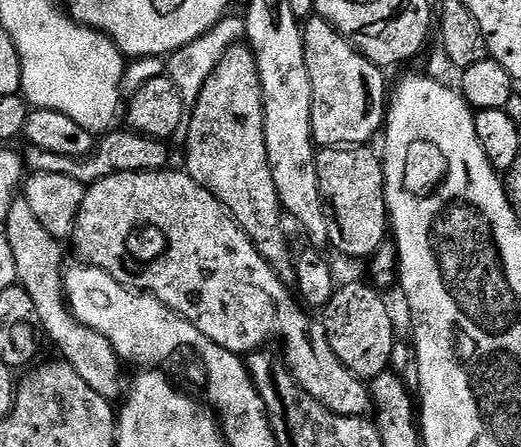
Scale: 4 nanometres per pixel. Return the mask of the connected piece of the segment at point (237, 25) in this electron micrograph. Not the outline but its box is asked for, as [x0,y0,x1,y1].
[124,16,245,108]

